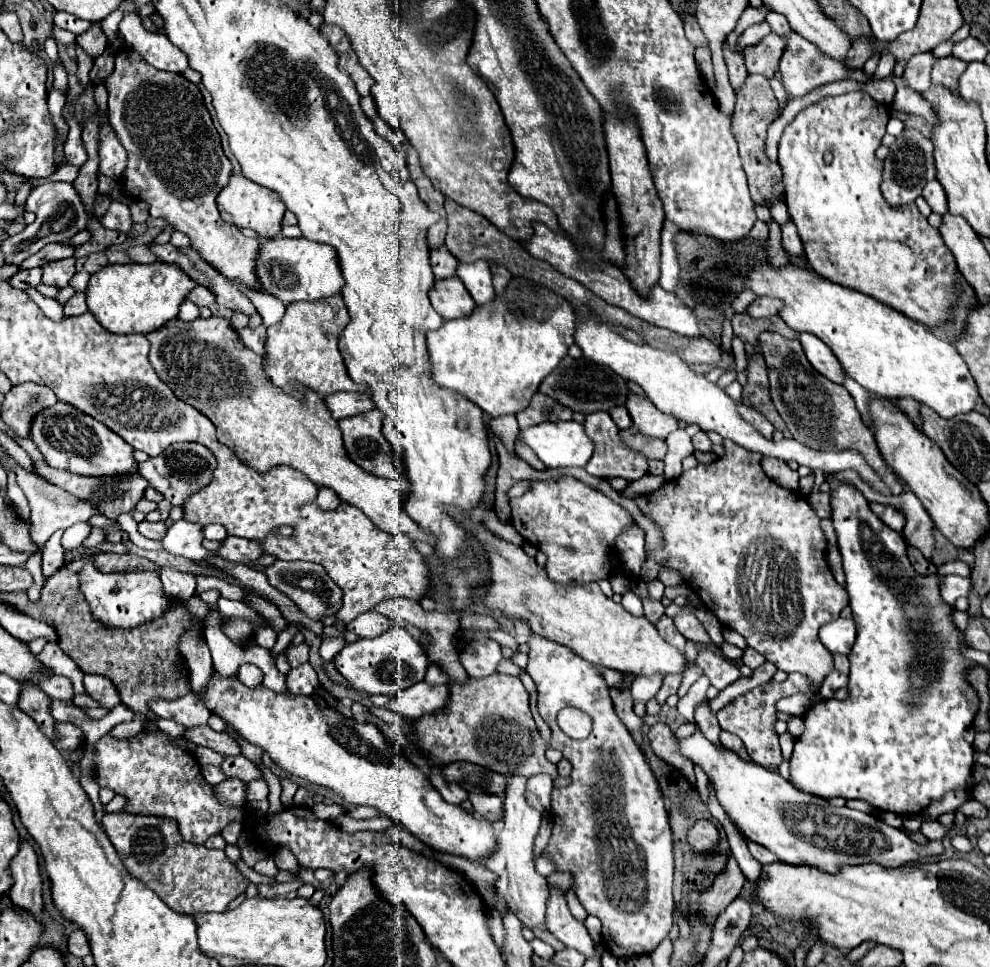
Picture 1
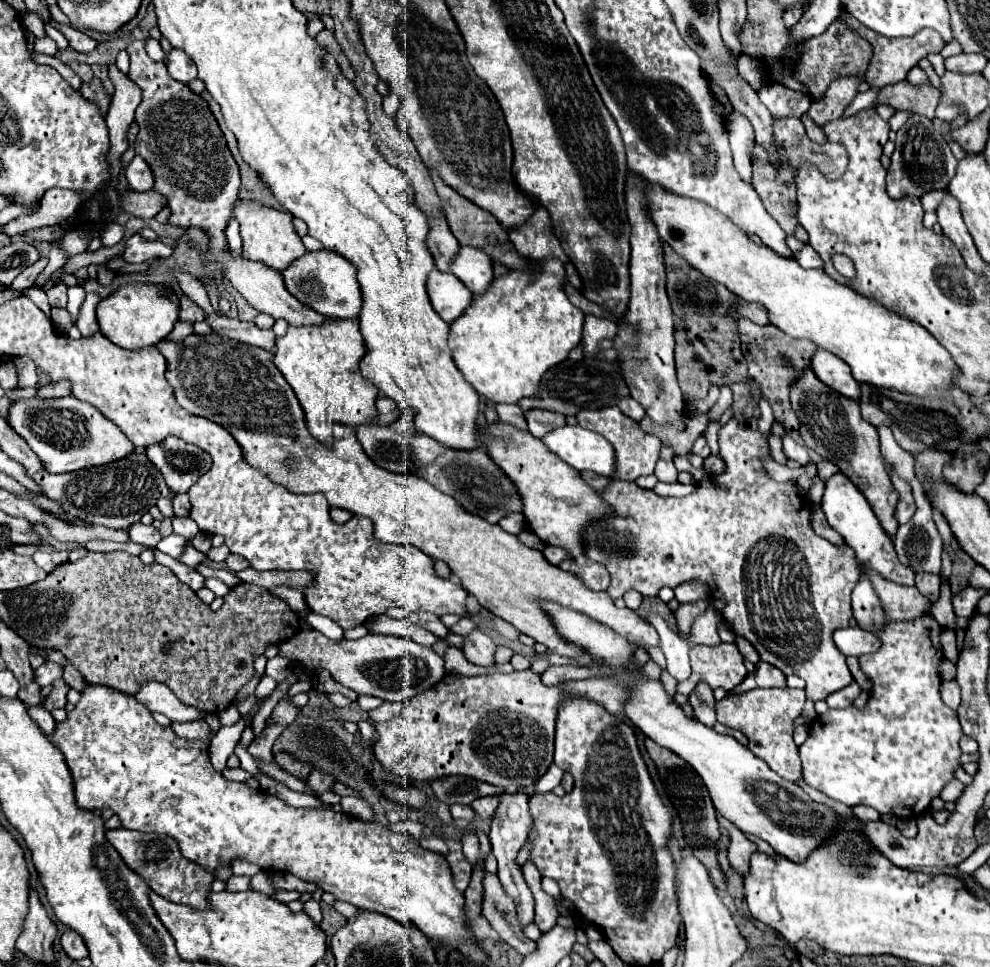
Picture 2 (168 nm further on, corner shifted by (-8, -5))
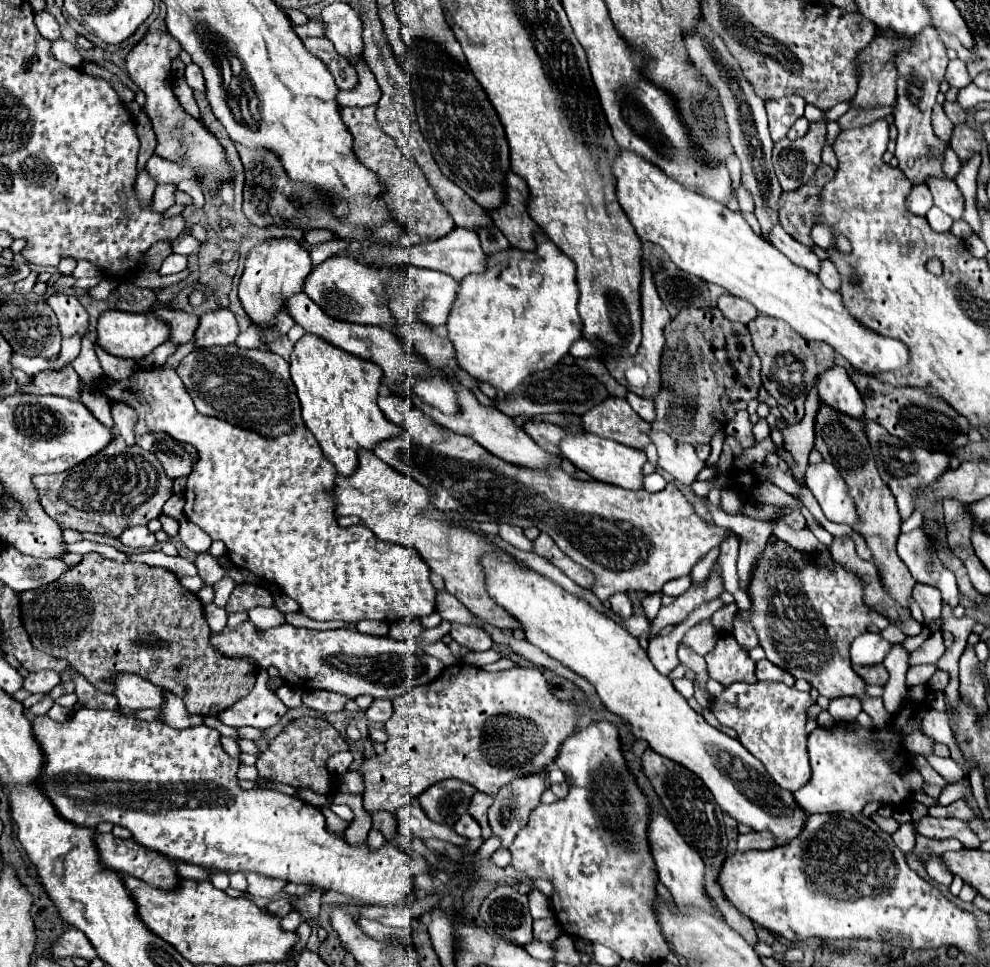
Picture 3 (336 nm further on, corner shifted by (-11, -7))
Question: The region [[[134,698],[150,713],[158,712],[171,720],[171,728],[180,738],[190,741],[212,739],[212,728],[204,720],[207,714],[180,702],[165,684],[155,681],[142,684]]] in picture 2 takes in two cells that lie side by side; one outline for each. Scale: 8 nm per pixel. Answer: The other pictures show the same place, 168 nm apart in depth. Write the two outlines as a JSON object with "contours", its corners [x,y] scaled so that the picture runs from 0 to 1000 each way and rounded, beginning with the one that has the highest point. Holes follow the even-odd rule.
{"contours":[[[[151,704],[143,707],[135,722],[149,732],[152,737],[165,738],[174,747],[194,747],[204,745],[209,740],[201,732],[195,732],[195,730],[182,726],[182,723],[171,714],[170,709],[162,705]]],[[[195,745],[194,747],[174,747],[173,753],[179,761],[186,765],[204,765],[214,764],[214,753],[211,753],[208,745]]]]}

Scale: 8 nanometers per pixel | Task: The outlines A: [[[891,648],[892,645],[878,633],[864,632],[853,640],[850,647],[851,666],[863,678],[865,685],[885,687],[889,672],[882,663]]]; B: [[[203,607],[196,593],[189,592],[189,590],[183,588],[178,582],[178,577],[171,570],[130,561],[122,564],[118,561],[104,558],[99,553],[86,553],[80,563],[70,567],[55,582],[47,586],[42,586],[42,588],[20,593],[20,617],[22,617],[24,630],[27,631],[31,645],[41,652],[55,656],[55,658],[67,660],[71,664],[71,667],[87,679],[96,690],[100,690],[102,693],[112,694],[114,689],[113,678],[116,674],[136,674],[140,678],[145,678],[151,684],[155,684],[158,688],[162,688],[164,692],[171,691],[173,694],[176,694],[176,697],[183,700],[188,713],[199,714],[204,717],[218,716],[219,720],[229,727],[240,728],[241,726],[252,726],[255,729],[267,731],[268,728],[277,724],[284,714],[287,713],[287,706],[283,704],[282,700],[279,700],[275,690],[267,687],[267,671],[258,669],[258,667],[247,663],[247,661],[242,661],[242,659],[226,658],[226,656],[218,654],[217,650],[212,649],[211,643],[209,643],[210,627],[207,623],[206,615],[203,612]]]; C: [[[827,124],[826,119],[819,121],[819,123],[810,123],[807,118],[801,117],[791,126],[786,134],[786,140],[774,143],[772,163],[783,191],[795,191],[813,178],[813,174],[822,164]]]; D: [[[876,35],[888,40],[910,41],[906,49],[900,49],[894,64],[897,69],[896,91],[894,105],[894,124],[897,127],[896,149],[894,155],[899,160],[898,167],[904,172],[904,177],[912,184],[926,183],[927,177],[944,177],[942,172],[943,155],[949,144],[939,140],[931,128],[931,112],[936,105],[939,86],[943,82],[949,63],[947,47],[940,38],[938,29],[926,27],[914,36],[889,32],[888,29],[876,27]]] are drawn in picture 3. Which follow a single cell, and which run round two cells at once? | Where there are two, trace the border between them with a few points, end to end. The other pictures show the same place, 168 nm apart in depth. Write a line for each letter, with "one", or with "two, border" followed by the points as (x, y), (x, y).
A: two, border (852, 664), (867, 665), (881, 664)
B: two, border (258, 669), (250, 692), (217, 715)
C: two, border (810, 123), (805, 135), (792, 140), (786, 140)
D: one

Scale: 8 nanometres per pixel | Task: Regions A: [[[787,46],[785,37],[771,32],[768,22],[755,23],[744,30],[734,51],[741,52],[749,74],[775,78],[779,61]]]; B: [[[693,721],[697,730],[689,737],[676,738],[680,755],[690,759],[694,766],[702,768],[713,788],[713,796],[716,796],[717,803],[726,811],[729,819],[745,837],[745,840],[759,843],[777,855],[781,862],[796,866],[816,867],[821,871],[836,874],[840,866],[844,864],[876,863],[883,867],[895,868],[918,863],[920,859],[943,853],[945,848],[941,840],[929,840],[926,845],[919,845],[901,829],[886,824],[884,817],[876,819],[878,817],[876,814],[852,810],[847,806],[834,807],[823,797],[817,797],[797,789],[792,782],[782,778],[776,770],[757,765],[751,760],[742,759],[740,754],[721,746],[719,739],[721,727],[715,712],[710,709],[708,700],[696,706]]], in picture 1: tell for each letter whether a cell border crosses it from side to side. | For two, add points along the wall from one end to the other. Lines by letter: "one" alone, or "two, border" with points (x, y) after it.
A: two, border (770, 31), (757, 42), (747, 46), (742, 52)
B: two, border (697, 730), (711, 742), (720, 746)

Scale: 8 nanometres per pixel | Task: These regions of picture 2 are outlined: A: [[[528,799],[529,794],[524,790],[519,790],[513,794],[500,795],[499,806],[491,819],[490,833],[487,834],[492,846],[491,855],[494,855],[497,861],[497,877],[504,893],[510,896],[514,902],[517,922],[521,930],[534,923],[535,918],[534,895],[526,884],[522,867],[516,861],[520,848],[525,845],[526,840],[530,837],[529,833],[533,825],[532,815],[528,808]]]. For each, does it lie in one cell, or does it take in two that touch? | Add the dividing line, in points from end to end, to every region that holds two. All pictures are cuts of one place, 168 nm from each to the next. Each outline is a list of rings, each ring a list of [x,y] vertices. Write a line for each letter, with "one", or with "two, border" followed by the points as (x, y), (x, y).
A: one

